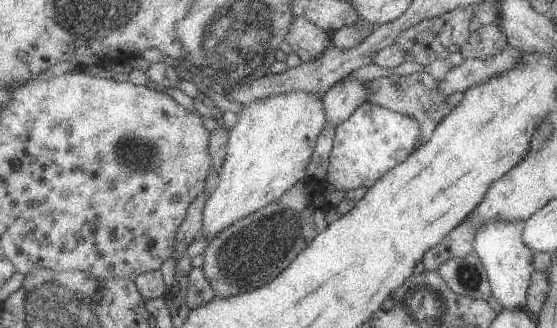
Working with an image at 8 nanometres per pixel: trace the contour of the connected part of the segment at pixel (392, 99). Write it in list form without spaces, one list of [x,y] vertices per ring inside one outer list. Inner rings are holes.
[[[424,71],[399,76],[392,74],[389,77],[366,81],[365,84],[367,85],[368,102],[404,115],[409,115],[420,124],[421,137],[415,147],[430,139],[435,125],[440,123],[442,118],[450,111],[444,102],[446,97],[438,93],[436,81]]]

